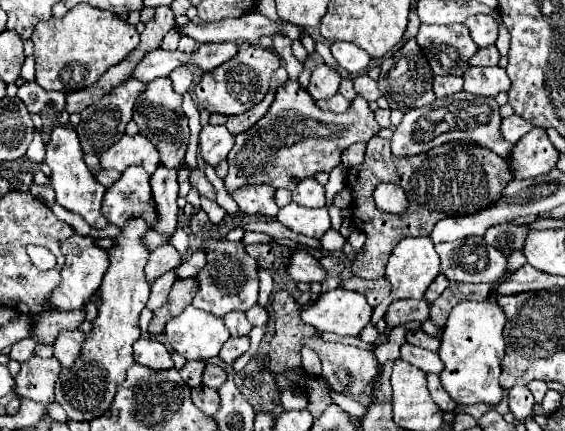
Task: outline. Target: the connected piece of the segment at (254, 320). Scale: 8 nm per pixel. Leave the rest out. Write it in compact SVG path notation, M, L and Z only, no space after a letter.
M253 306L247 310L247 318L253 326L265 326L267 324L267 310L263 306Z

